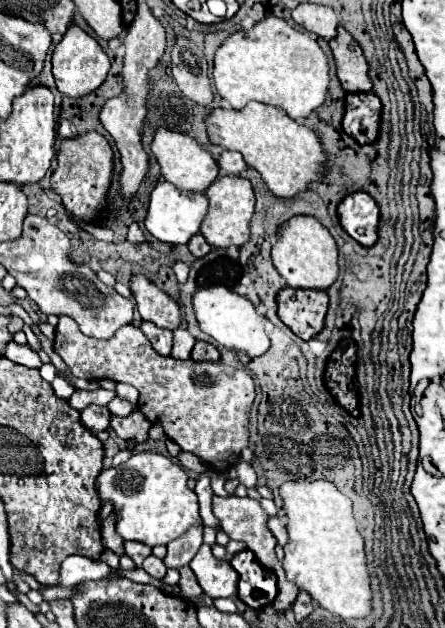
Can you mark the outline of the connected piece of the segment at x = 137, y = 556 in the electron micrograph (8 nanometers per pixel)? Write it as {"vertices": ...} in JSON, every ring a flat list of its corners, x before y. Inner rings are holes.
{"vertices":[[125,542,123,548,125,548,125,556,129,556,137,566,141,566,141,562,151,554,151,548,139,542]]}

